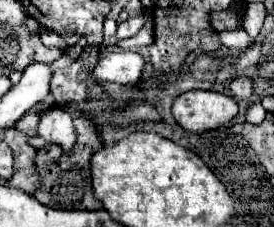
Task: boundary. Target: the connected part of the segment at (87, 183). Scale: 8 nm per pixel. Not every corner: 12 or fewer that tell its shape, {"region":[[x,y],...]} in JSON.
{"region":[[75,117],[73,155],[37,151],[37,201],[53,209],[101,209],[91,187],[95,127]]}

